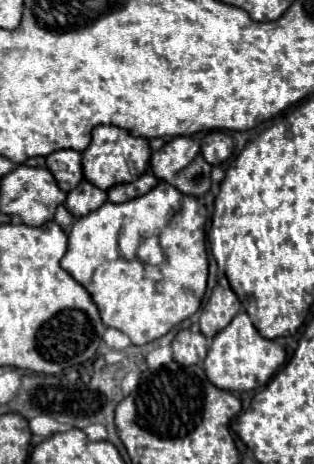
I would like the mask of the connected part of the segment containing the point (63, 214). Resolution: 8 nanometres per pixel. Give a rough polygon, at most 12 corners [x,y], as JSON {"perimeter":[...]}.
{"perimeter":[[65,205],[57,207],[55,223],[67,233],[77,219]]}

